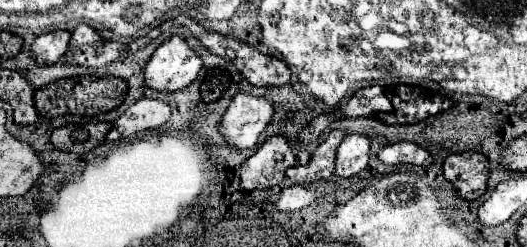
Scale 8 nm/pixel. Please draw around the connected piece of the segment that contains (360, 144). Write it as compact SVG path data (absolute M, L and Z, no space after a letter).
M345 135L337 147L335 171L337 177L351 177L367 167L369 161L369 139L363 135Z

